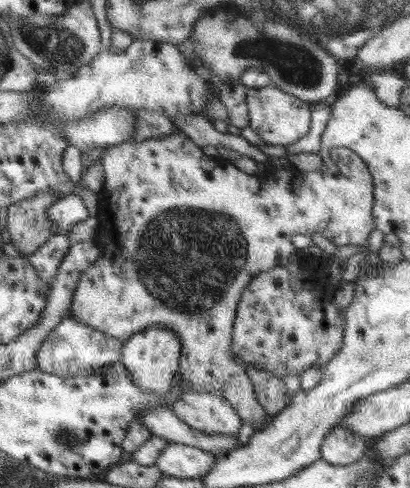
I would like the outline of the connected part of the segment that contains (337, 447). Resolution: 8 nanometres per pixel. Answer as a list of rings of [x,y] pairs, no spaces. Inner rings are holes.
[[[337,425],[325,436],[320,458],[331,465],[345,466],[363,458],[369,447],[370,442],[365,438]]]

